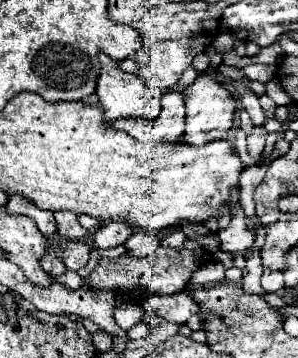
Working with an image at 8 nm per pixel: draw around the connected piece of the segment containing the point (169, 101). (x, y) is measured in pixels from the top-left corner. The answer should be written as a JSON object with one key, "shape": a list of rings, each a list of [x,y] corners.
{"shape":[[[166,91],[161,99],[158,119],[118,119],[112,123],[114,129],[126,131],[138,141],[152,143],[178,143],[184,131],[184,101],[180,93]]]}

